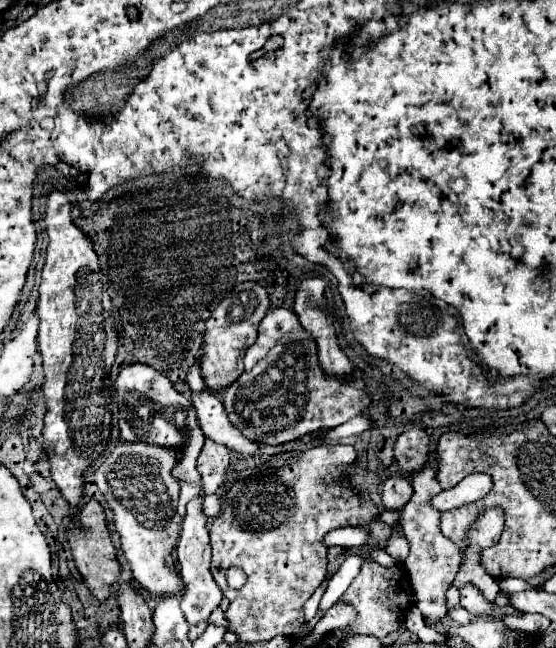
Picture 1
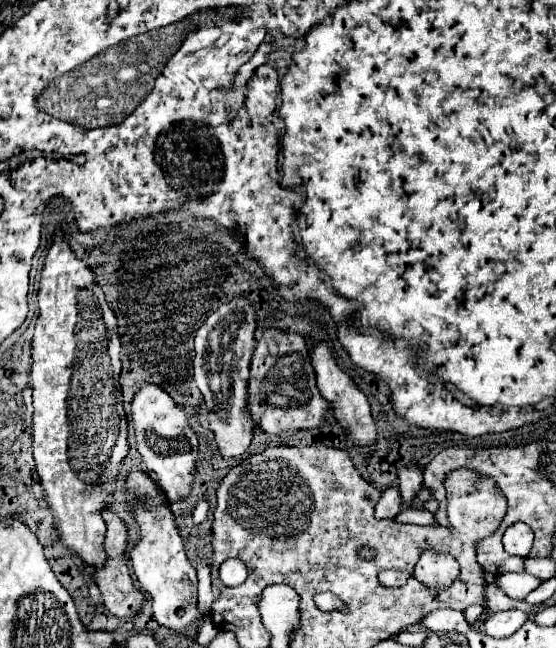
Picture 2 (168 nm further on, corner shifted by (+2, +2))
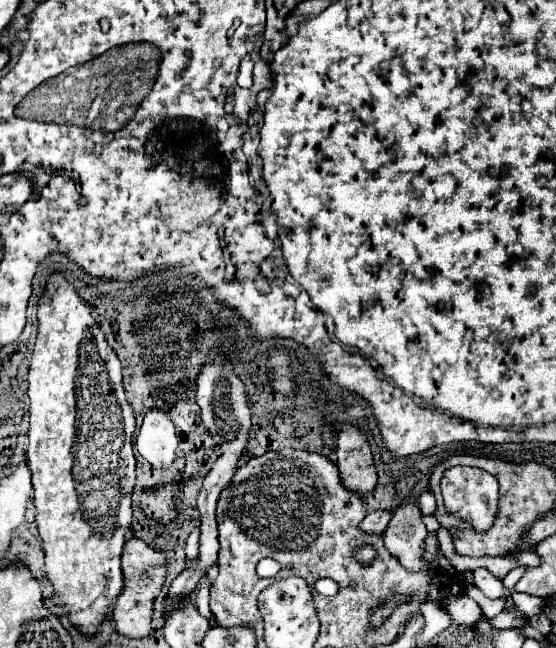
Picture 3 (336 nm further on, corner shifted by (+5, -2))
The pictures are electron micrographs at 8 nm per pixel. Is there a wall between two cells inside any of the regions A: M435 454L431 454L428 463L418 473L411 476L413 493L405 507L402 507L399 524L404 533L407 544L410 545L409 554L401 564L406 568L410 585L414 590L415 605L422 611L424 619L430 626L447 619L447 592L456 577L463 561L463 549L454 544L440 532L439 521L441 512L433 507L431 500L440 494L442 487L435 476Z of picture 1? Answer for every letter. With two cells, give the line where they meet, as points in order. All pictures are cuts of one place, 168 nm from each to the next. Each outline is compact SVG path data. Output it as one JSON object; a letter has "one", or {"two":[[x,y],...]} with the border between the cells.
{"A":"one"}

